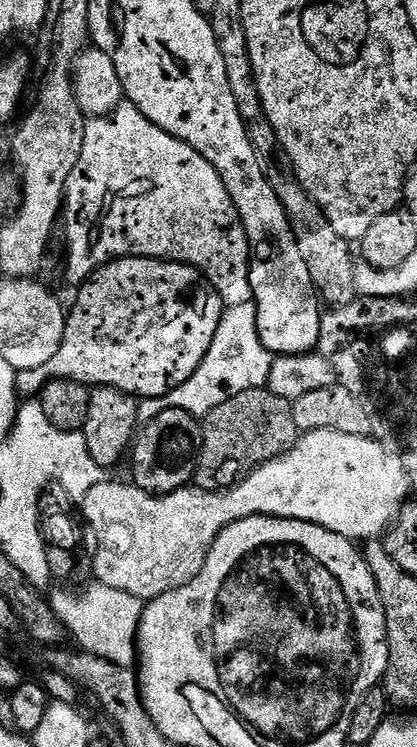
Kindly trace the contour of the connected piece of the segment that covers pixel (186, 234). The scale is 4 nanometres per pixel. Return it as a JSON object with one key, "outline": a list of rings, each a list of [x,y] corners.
{"outline":[[[125,102],[116,107],[115,112],[113,112],[111,116],[98,116],[89,119],[87,123],[85,123],[84,141],[82,142],[82,154],[78,158],[78,166],[74,166],[74,170],[68,179],[68,190],[64,194],[64,211],[62,213],[62,220],[63,223],[68,223],[68,225],[66,225],[64,228],[65,234],[68,235],[68,276],[73,280],[74,283],[76,283],[76,286],[83,285],[85,281],[87,281],[93,275],[93,273],[97,271],[97,269],[104,267],[107,264],[111,264],[115,260],[124,259],[128,256],[146,257],[148,259],[165,259],[169,262],[186,264],[190,265],[192,268],[198,269],[202,275],[204,275],[205,280],[207,280],[208,283],[212,285],[212,289],[216,291],[218,295],[220,295],[221,302],[227,307],[241,306],[245,305],[246,303],[253,302],[252,287],[250,286],[250,270],[252,269],[252,246],[248,243],[248,235],[244,229],[244,223],[240,221],[240,215],[234,206],[232,196],[226,190],[226,186],[220,177],[220,171],[217,170],[216,167],[210,162],[206,162],[206,158],[202,158],[202,154],[198,154],[196,151],[194,151],[194,149],[191,148],[189,144],[182,142],[178,138],[174,138],[170,134],[166,134],[166,130],[162,130],[158,126],[154,126],[154,122],[150,122],[150,118],[146,118],[143,114],[141,114],[141,112],[139,112],[139,110],[137,110],[133,104]]]}

